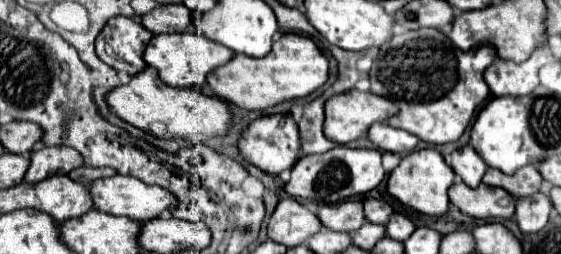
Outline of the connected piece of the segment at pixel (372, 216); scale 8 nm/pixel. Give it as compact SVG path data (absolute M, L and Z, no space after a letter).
M367 198L363 200L363 208L365 208L365 218L373 224L387 224L393 214L393 208L385 200Z

